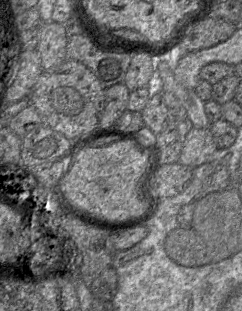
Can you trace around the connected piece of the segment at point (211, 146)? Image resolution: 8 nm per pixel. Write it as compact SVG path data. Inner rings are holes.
M192 127L184 138L178 140L182 140L178 162L189 168L203 164L218 148L209 128Z

